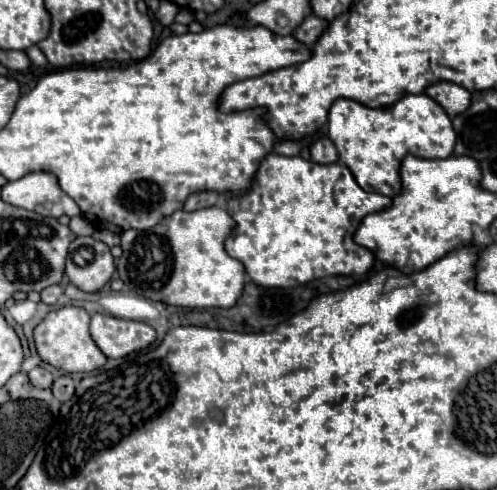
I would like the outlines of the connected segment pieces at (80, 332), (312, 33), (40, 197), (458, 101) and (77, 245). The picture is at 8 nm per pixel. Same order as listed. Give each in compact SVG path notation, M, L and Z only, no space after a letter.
M64 306L64 308L48 312L46 318L34 328L36 352L40 354L44 362L64 372L92 372L100 368L102 364L106 364L106 356L90 338L88 322L90 322L90 314L84 308Z
M306 16L306 20L296 28L296 32L294 32L294 38L298 40L298 42L302 42L302 44L306 44L306 46L312 46L316 40L318 40L318 36L320 36L320 32L326 28L326 20L320 20L320 18L316 18L316 16Z
M32 172L20 180L8 182L2 186L2 200L52 218L80 214L76 202L60 190L56 178L48 172Z
M436 82L436 84L428 86L424 90L424 94L434 98L448 112L448 116L456 116L456 114L464 112L464 108L468 108L468 100L470 100L470 92L454 82Z
M78 236L68 250L66 276L70 284L84 292L98 292L114 274L110 248L90 236Z

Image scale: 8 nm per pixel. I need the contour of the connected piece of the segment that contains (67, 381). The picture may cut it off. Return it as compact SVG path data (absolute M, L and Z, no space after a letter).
M60 376L54 380L52 384L52 394L64 402L64 400L70 400L72 398L72 392L74 392L74 380L70 376Z

